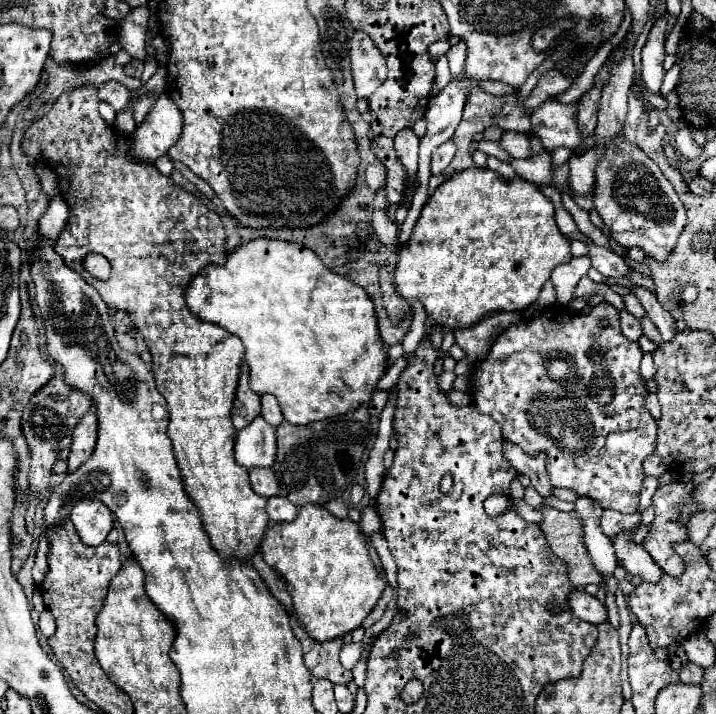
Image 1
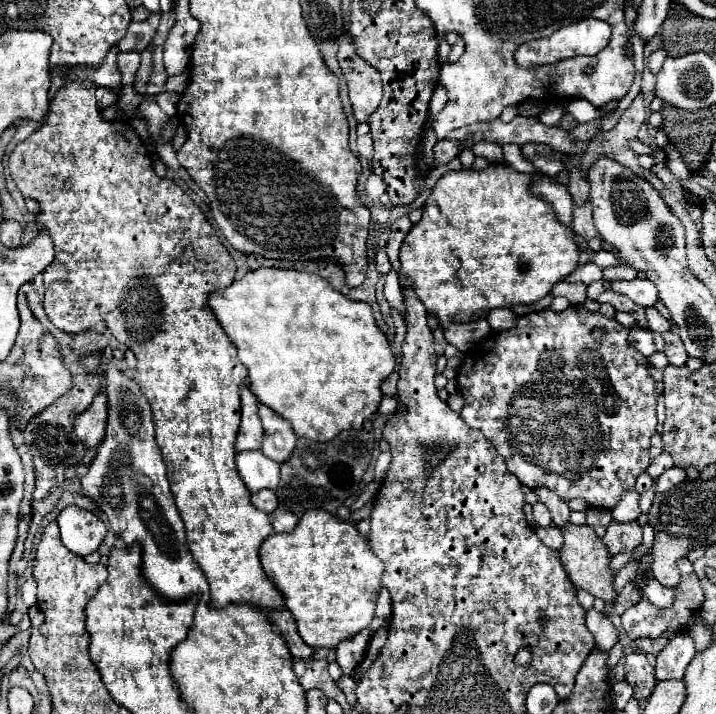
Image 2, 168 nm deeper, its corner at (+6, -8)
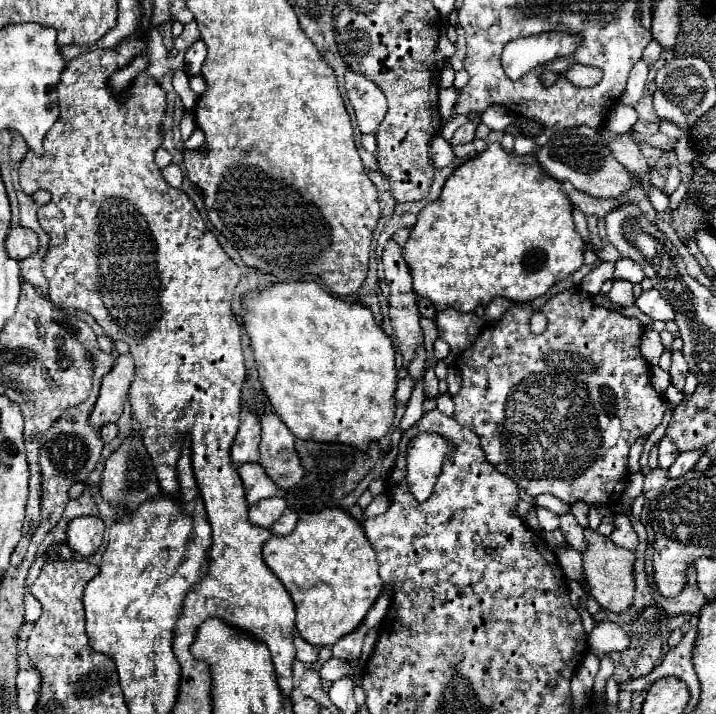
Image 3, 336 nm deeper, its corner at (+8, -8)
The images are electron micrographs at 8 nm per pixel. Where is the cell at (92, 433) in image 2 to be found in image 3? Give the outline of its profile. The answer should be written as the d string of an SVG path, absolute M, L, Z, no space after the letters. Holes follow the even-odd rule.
M118 355L116 365L102 379L100 397L90 415L90 425L104 427L120 419L132 379L134 379L134 359L130 355Z

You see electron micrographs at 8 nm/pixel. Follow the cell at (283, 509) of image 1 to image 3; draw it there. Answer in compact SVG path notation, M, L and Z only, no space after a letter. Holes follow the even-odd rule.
M286 509L284 515L274 523L272 533L274 533L274 535L288 535L288 533L294 531L296 521L298 521L298 515L296 515L292 509Z

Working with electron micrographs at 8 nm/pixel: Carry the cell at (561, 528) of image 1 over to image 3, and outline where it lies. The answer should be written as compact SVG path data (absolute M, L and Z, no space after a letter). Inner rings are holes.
M592 529L584 531L586 535L586 543L588 549L582 553L584 559L584 575L586 575L586 583L590 587L590 595L608 611L612 613L624 613L632 607L632 599L634 599L634 561L636 561L636 553L616 547L610 537L598 535Z

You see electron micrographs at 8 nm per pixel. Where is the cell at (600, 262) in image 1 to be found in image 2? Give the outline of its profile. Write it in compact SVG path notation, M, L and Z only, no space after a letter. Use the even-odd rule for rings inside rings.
M648 279L608 281L608 289L630 297L636 305L642 305L642 307L650 307L650 305L654 305L658 301L658 289Z

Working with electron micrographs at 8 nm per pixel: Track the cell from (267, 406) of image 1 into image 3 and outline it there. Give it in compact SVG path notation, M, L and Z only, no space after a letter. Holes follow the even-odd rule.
M266 413L260 417L262 423L262 443L260 443L260 465L266 475L282 489L294 489L306 475L300 457L294 447L294 435L282 423L276 413Z

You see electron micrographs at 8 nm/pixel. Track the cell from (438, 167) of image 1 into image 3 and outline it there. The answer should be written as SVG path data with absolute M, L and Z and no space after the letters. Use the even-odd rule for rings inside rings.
M468 121L466 125L462 125L456 133L454 133L454 137L452 137L452 145L462 145L462 143L468 143L468 141L474 141L476 139L476 123L472 123L472 121Z

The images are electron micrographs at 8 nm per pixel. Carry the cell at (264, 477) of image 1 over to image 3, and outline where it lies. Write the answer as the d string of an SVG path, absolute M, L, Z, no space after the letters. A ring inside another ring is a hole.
M268 497L250 507L248 519L252 525L272 529L272 523L276 523L276 519L280 519L284 509L286 509L284 497Z

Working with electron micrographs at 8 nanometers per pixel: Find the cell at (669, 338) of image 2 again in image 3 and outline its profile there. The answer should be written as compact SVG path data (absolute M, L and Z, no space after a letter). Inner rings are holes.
M674 351L674 353L672 353L670 375L672 375L672 385L674 385L678 391L682 391L682 389L684 389L686 375L688 375L688 363L684 361L684 357L682 357L680 351Z

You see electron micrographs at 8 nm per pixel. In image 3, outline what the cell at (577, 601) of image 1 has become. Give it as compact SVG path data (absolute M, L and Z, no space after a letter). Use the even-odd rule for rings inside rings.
M610 621L596 623L588 641L590 641L590 651L596 657L604 657L610 651L626 651L630 647L628 633L620 625Z

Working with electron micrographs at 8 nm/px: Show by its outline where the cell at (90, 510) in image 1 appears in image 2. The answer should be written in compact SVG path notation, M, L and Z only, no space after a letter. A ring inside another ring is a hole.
M66 507L58 517L62 543L76 555L88 555L100 547L106 537L106 525L90 511L80 507Z

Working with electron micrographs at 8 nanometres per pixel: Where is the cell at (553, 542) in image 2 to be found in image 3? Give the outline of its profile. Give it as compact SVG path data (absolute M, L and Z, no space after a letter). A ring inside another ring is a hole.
M568 547L558 553L558 563L560 563L566 579L576 581L588 593L588 585L586 585L584 571L582 571L582 555L574 547Z

